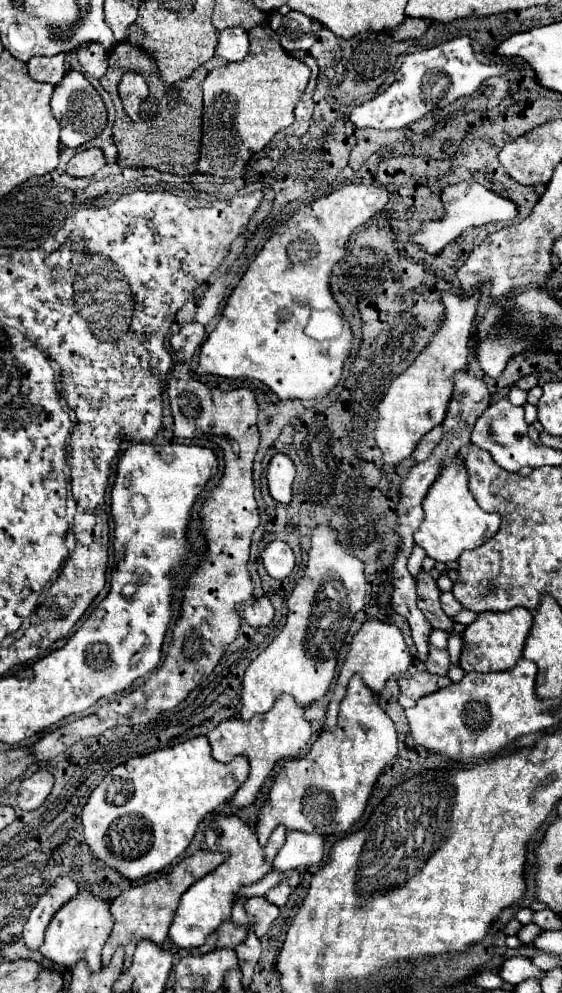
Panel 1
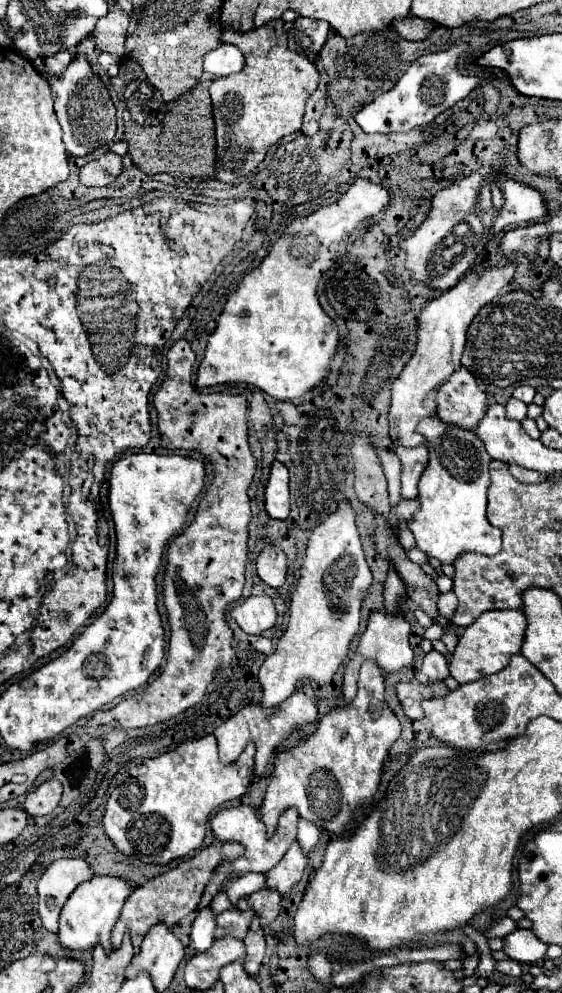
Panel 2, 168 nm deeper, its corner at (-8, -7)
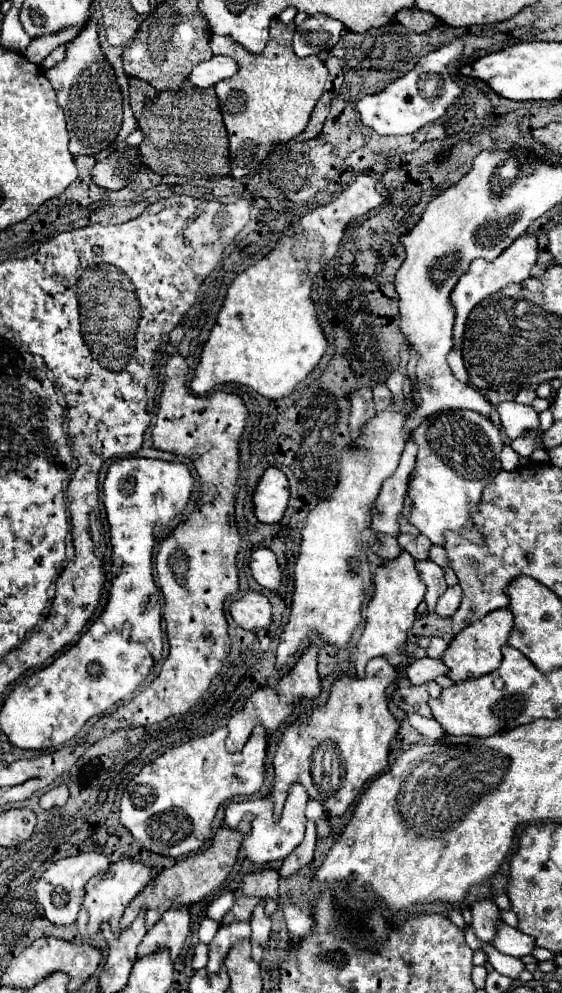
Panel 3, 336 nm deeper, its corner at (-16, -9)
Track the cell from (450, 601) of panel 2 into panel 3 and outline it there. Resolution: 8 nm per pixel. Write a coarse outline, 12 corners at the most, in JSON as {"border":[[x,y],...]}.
{"border":[[448,586],[436,602],[436,614],[448,618],[462,600],[462,588]]}

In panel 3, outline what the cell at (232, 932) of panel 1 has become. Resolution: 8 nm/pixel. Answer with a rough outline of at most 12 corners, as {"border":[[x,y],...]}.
{"border":[[236,892],[236,902],[222,922],[250,920],[260,900]]}

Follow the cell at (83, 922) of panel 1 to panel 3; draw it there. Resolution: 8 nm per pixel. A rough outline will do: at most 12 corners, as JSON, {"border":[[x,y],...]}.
{"border":[[130,856],[86,884],[78,932],[102,922],[120,934],[120,918],[152,880],[154,868]]}

